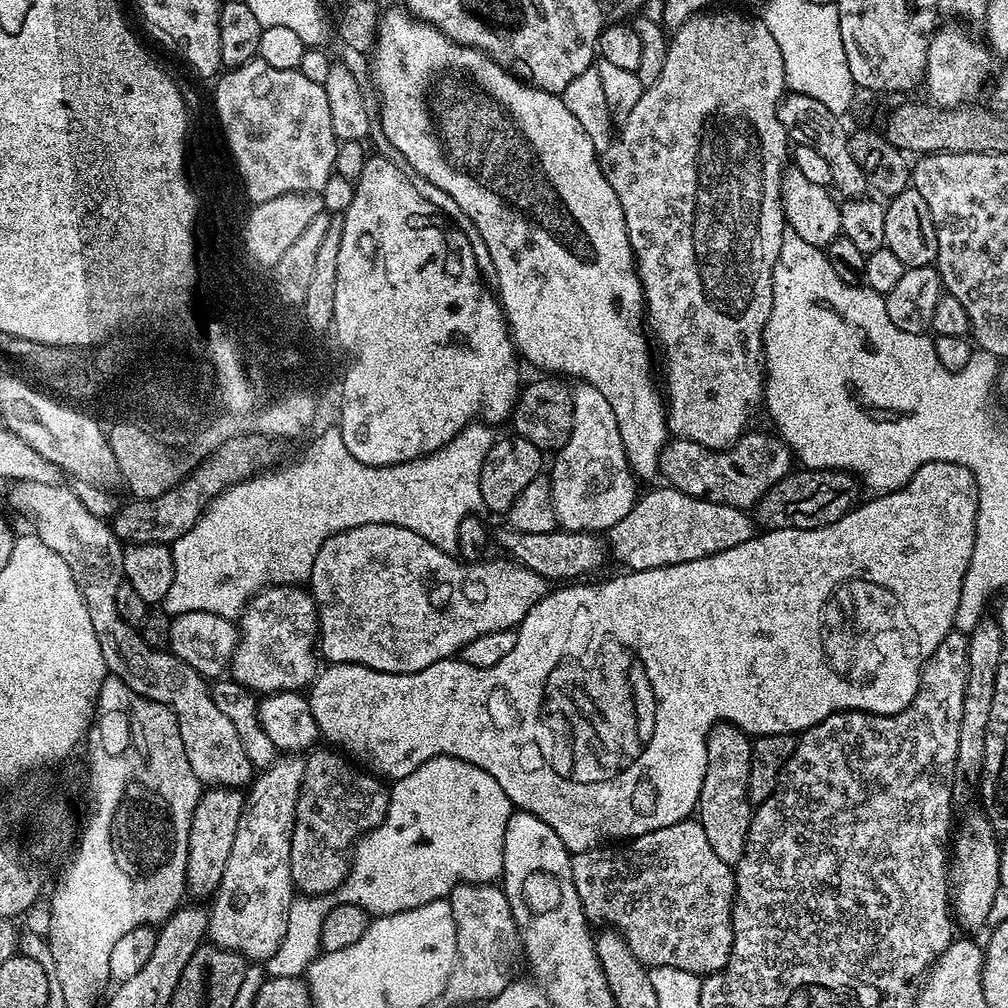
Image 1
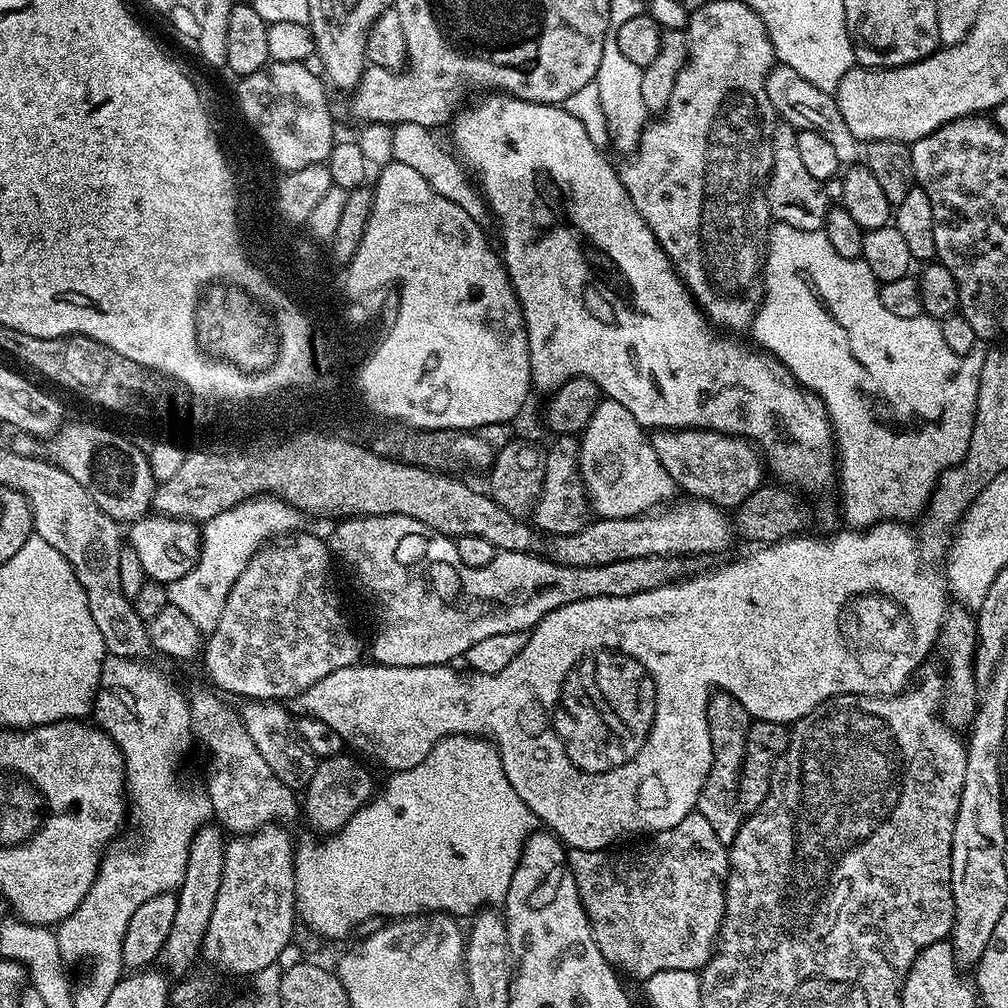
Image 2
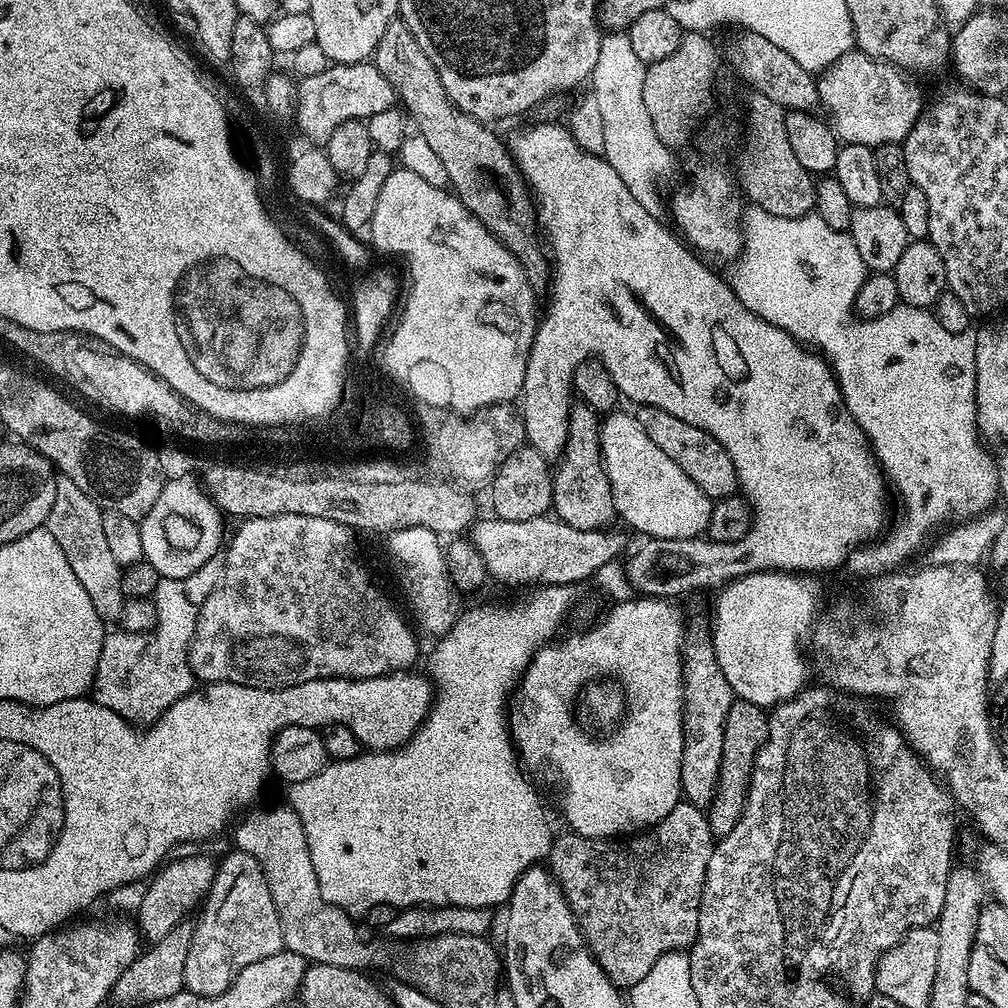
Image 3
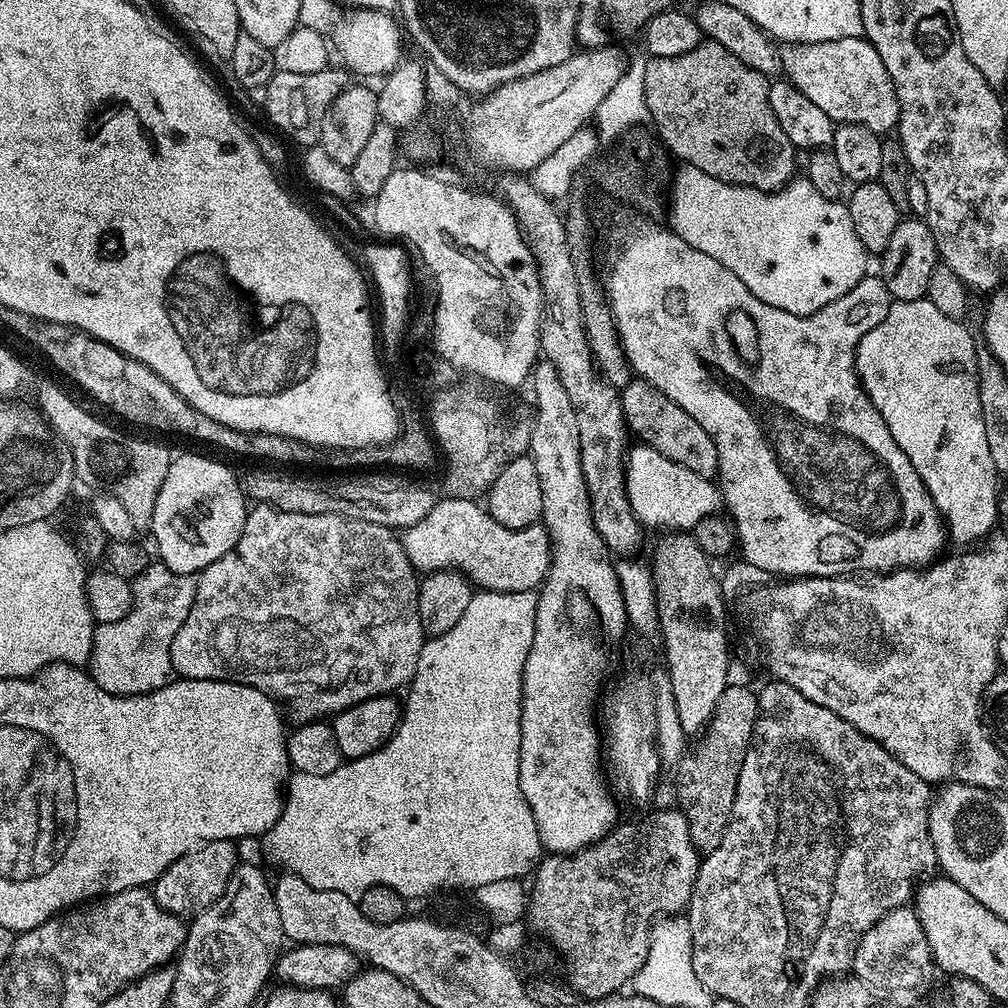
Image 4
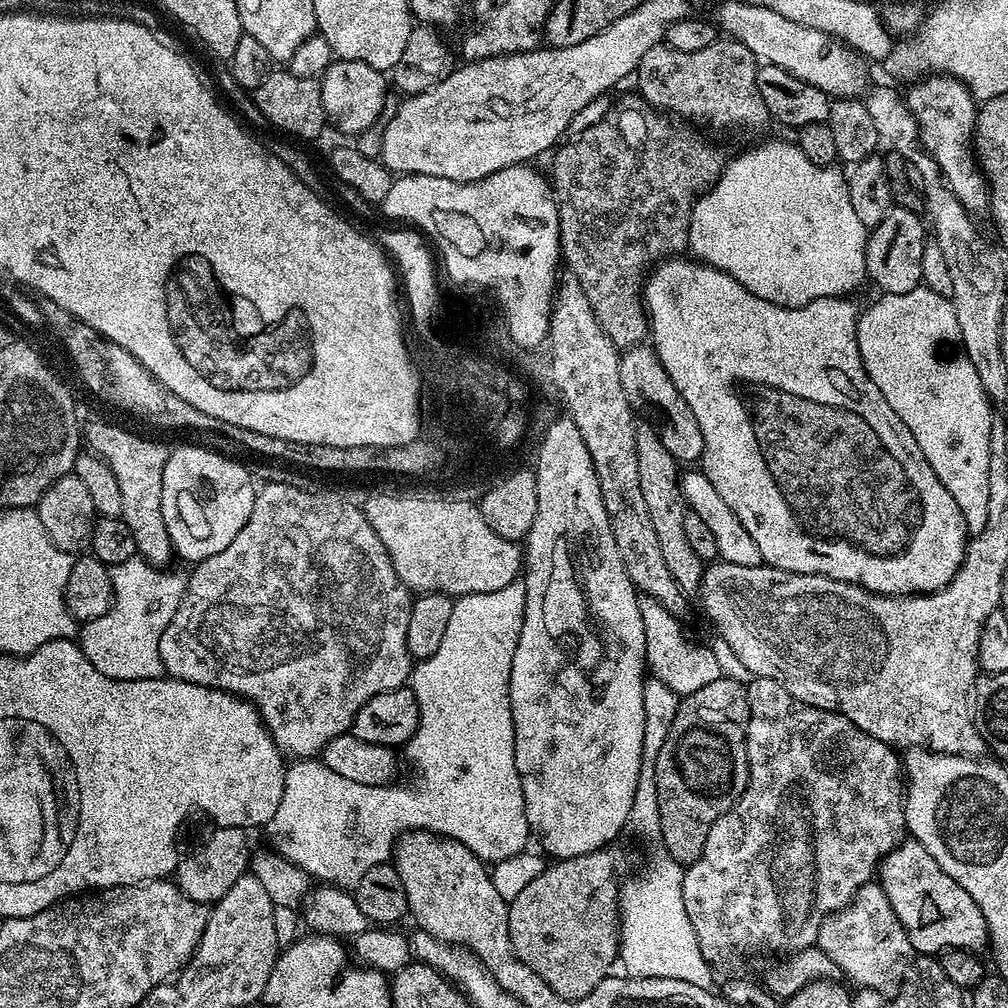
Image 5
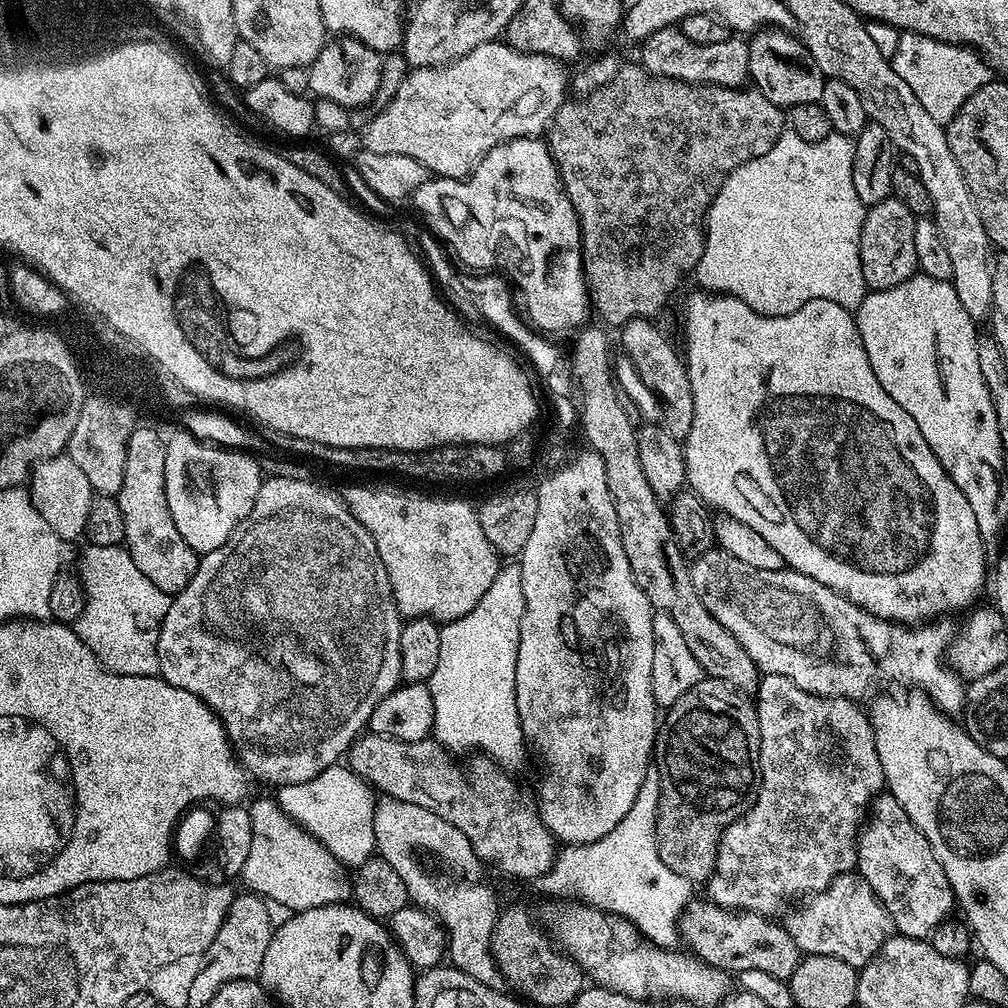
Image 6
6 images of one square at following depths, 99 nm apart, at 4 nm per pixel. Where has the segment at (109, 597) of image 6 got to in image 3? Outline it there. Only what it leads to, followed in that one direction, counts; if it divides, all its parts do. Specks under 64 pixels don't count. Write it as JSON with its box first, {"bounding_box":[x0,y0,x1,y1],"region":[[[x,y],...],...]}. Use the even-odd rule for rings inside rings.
{"bounding_box":[90,563,222,726],"region":[[[219,563],[203,564],[197,572],[181,580],[161,579],[156,588],[154,603],[156,606],[156,624],[148,632],[128,632],[117,630],[109,631],[104,638],[102,654],[98,654],[98,670],[92,683],[90,692],[96,701],[118,714],[124,720],[137,726],[147,726],[153,720],[158,720],[160,715],[178,698],[188,696],[197,687],[198,681],[192,673],[188,661],[188,647],[194,638],[194,630],[198,626],[200,607],[210,598],[210,594],[221,583],[222,568]]]}

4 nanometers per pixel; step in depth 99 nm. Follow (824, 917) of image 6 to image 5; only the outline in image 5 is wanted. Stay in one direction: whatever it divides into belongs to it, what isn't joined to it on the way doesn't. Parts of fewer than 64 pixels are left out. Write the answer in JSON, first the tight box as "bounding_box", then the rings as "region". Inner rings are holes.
{"bounding_box":[818,882,913,994],"region":[[[876,882],[864,884],[847,908],[833,912],[824,919],[818,933],[818,946],[856,986],[873,988],[877,994],[892,994],[897,991],[896,967],[907,956],[913,955],[910,938],[902,922],[898,922],[894,906],[890,906],[890,898],[886,898]]]}

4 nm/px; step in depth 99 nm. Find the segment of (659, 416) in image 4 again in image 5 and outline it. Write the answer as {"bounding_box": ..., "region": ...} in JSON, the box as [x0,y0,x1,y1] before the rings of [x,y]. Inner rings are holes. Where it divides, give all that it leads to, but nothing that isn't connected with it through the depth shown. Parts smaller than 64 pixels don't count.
{"bounding_box":[620,342,704,462],"region":[[[644,342],[627,349],[620,358],[620,377],[622,390],[626,390],[628,401],[633,406],[645,404],[661,416],[660,424],[658,423],[660,441],[662,446],[666,446],[666,450],[670,450],[675,460],[677,462],[699,461],[704,455],[704,439],[702,430],[698,426],[698,418],[694,418],[694,410],[686,406],[686,398],[678,394],[678,386],[674,386],[670,374],[666,374],[654,349]]]}

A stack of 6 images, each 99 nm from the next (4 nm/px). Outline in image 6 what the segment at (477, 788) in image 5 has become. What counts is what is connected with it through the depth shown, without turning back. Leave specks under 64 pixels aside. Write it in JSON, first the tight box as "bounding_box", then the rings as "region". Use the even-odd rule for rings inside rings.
{"bounding_box":[274,562,526,870],"region":[[[508,562],[501,567],[494,582],[490,582],[490,590],[482,594],[474,610],[470,610],[462,618],[447,621],[441,627],[438,666],[434,666],[434,674],[426,682],[434,698],[432,732],[436,743],[453,754],[472,752],[477,748],[480,751],[477,753],[496,761],[509,774],[515,774],[523,766],[524,752],[526,756],[526,745],[514,694],[514,670],[518,658],[518,634],[523,613],[520,565]],[[344,766],[324,769],[312,781],[298,782],[296,785],[279,785],[277,792],[280,793],[275,793],[274,799],[292,823],[299,824],[331,856],[338,858],[341,864],[355,870],[376,852],[374,810],[376,809],[377,797],[367,783],[356,782],[360,784],[348,784],[348,776],[350,777],[349,769]]]}

